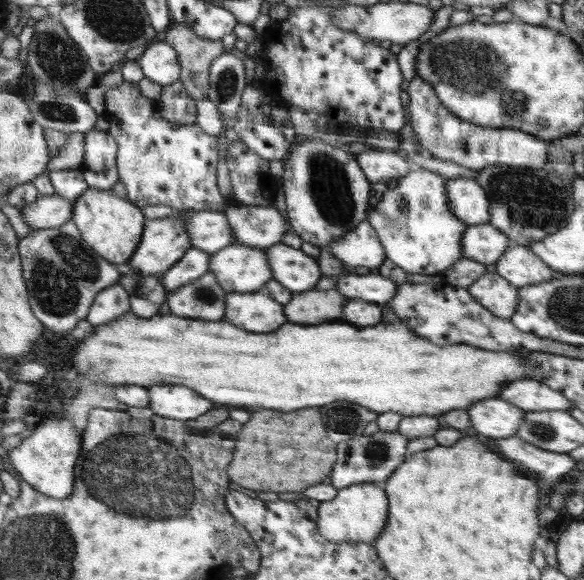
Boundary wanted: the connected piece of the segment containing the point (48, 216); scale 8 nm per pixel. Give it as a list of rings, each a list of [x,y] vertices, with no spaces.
[[[61,195],[40,196],[36,202],[21,208],[25,222],[34,230],[50,230],[61,227],[73,219],[74,201]]]

